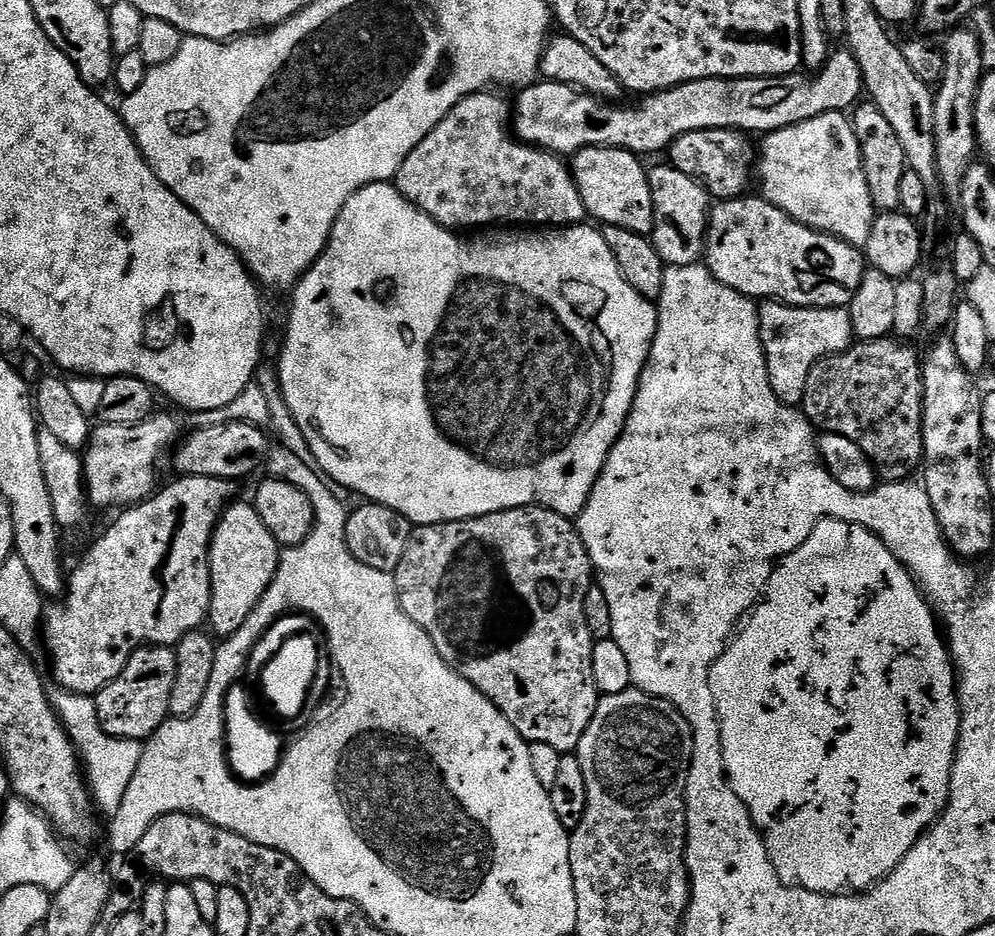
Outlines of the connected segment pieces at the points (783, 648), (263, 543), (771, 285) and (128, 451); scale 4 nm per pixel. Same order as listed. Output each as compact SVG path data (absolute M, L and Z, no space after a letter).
M825 518L818 522L818 526L814 526L810 538L806 538L806 542L802 542L802 546L798 546L798 550L794 550L788 556L780 557L778 563L773 567L767 586L764 587L764 595L760 603L752 609L750 615L743 621L742 627L728 641L728 647L714 662L714 666L710 670L710 694L714 694L714 706L718 710L718 718L720 719L722 758L724 759L724 769L728 775L730 786L734 790L734 794L738 794L738 798L742 798L742 802L752 819L752 825L756 827L756 831L760 834L762 846L768 852L768 857L772 860L778 878L783 884L787 884L789 888L805 888L811 892L819 892L821 896L866 892L880 880L885 880L899 866L902 858L906 858L906 854L910 854L910 850L919 842L920 837L943 816L944 807L948 804L952 764L956 761L956 743L960 733L958 677L945 637L938 627L937 617L934 615L927 599L922 595L916 581L913 580L911 572L898 562L898 558L894 558L892 551L870 530L866 530L862 526L854 526L850 522Z
M229 503L220 515L208 551L212 575L212 601L207 623L212 624L211 631L220 638L233 636L244 625L246 618L250 618L254 606L258 606L262 594L266 594L278 570L282 551L274 534L266 530L266 522L258 518L255 507L251 503L236 503Z
M737 198L717 203L708 217L703 263L738 294L757 302L778 300L796 308L847 308L866 271L861 249L790 218L769 200Z
M157 411L137 424L102 424L97 423L91 429L86 449L83 451L84 490L88 494L89 505L96 508L116 508L123 510L133 504L143 504L157 491L156 479L160 476L160 463L164 455L171 453L181 439L180 424L168 412Z

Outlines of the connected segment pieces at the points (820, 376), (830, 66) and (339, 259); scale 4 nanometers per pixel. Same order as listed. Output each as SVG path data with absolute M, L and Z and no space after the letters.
M885 338L883 340L861 340L853 343L851 348L845 352L839 352L836 356L826 356L810 370L810 378L806 378L806 390L804 391L804 403L802 411L804 416L813 426L824 434L838 434L842 438L850 438L870 458L870 462L876 468L877 477L884 482L904 482L909 479L912 471L921 467L924 459L924 370L922 367L922 356L912 349L911 343L899 338Z
M847 50L833 51L828 63L815 74L793 74L790 76L742 76L738 80L726 78L702 78L694 82L679 84L664 92L653 92L645 95L633 108L619 108L616 102L605 102L587 92L571 85L559 84L553 80L544 80L521 87L520 97L510 112L510 128L515 139L521 144L531 144L545 152L554 152L561 158L571 158L583 148L624 148L627 152L647 158L651 152L663 153L672 147L682 134L690 134L698 130L714 130L715 128L731 128L734 132L767 134L777 132L786 126L794 126L806 122L810 118L818 118L824 112L847 113L861 99L864 92L862 70Z
M391 183L371 184L362 190L358 190L348 199L346 206L342 206L342 214L332 227L332 233L328 239L328 244L324 248L322 255L308 267L303 278L296 283L296 287L291 289L292 313L288 316L288 333L284 336L284 349L280 352L280 368L278 367L278 379L280 381L280 395L283 396L298 430L302 430L302 438L310 446L314 458L318 458L318 466L321 473L333 485L341 484L344 488L349 488L352 492L364 496L365 501L373 504L385 504L390 506L390 510L398 510L407 520L412 521L413 525L421 524L445 524L451 520L469 520L475 516L485 516L494 514L502 510L511 508L549 508L554 510L554 514L562 514L569 518L579 517L580 511L586 506L590 498L590 490L594 490L594 482L598 482L602 466L606 466L606 458L610 450L618 442L622 430L626 426L626 418L632 409L632 403L636 397L636 391L640 385L640 375L648 361L650 346L654 342L656 333L656 304L651 300L642 298L626 278L622 278L622 270L614 258L612 248L606 246L606 238L599 227L591 223L574 224L571 226L548 226L543 230L521 230L516 226L508 226L503 230L492 230L489 236L476 234L472 241L467 244L464 240L459 240L455 231L444 228L434 218L427 216L422 210L415 208L410 201Z

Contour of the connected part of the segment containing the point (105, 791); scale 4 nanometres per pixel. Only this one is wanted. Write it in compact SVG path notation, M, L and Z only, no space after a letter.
M56 690L51 693L50 699L82 761L82 771L95 807L101 808L105 814L116 812L118 806L122 806L122 797L130 787L134 770L138 770L138 761L142 759L144 749L143 743L139 740L119 740L102 731L98 722L96 702L91 696Z

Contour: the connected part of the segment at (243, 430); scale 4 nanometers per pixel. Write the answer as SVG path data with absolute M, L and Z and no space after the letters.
M230 420L208 424L179 441L175 449L177 473L180 476L217 476L220 480L239 482L243 476L265 467L270 441L264 437L263 427L247 424L245 420Z

